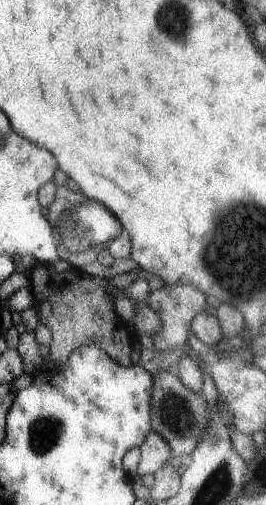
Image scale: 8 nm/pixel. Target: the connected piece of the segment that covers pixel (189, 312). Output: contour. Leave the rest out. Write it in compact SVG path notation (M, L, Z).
M160 285L152 290L146 303L157 313L161 319L161 328L159 333L151 336L153 339L153 349L159 353L177 349L177 347L185 347L189 343L189 335L191 335L191 321L195 315L201 311L208 310L206 304L206 295L191 285Z

